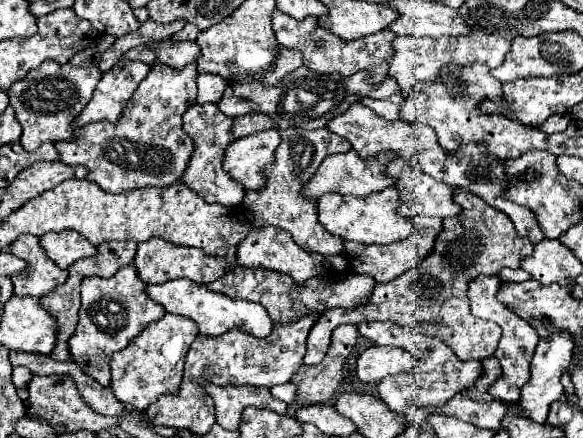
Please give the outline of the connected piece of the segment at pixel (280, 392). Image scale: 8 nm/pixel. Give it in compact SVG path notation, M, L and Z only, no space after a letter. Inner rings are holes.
M286 383L286 385L272 387L270 393L272 393L276 399L280 399L280 401L288 401L288 403L292 403L292 401L294 401L294 393L296 393L296 389L294 389L292 383Z

